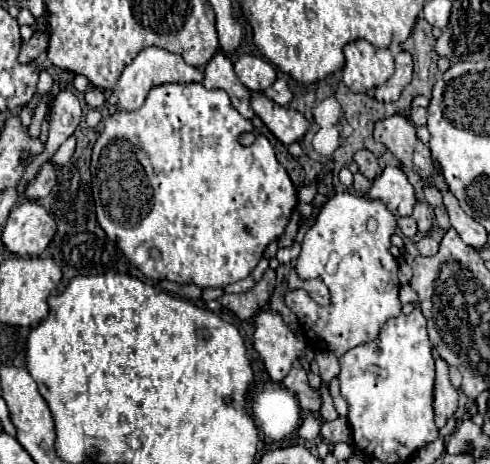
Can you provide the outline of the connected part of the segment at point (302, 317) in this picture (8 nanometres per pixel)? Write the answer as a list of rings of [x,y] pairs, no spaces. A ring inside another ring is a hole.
[[[336,193],[318,213],[316,223],[304,237],[300,257],[296,259],[296,273],[300,279],[322,279],[330,289],[330,305],[318,305],[304,289],[286,293],[286,305],[296,313],[304,337],[314,351],[328,349],[342,357],[350,347],[374,341],[384,323],[400,315],[398,299],[398,263],[392,257],[390,235],[396,233],[396,217],[382,201],[368,201],[354,193]],[[368,221],[376,221],[376,231],[368,231]],[[330,253],[338,253],[340,263],[336,273],[328,273],[326,261]]]

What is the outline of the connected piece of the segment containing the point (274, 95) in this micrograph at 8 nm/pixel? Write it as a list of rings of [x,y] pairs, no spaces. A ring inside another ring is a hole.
[[[278,79],[278,81],[274,81],[274,83],[266,89],[266,97],[272,99],[272,101],[276,101],[276,103],[286,105],[286,103],[290,103],[290,99],[292,99],[292,91],[288,89],[286,81]]]

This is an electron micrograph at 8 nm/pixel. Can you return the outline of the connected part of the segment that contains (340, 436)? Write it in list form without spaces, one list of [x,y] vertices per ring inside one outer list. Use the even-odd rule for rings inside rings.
[[[336,417],[334,421],[322,423],[322,437],[330,443],[338,441],[350,441],[350,423],[346,417]]]

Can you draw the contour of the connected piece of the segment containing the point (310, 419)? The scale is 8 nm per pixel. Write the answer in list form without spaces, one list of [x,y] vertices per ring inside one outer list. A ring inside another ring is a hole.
[[[306,415],[298,427],[298,435],[308,441],[316,439],[320,435],[320,421],[314,415]]]

